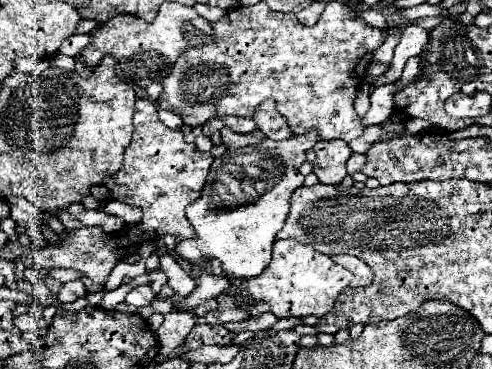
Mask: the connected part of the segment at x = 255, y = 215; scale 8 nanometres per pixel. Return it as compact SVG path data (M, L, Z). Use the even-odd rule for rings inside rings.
M317 131L293 135L285 141L265 139L257 147L227 151L223 157L213 161L199 199L187 207L187 219L191 221L197 237L183 239L175 245L175 255L179 259L183 259L191 269L199 267L195 289L183 297L184 300L175 307L177 311L189 311L221 293L227 293L235 277L257 277L269 265L275 235L285 225L285 217L289 213L291 193L301 187L305 179L297 169L305 161L305 151L309 151L317 139ZM211 259L221 263L223 277L211 274Z

